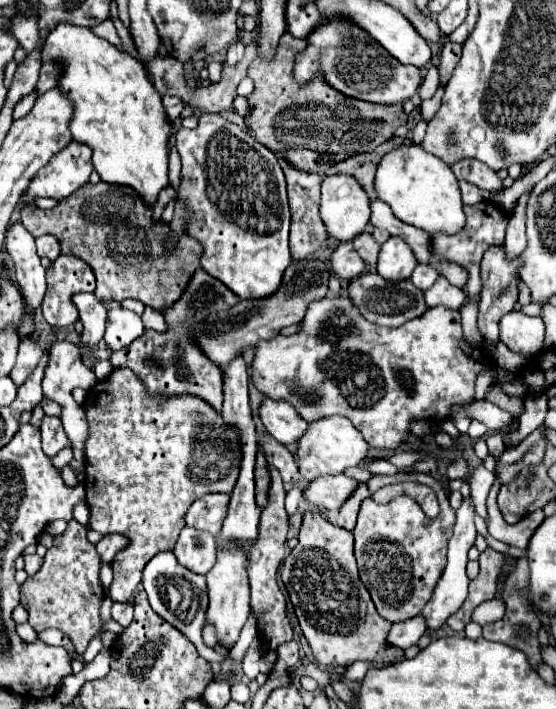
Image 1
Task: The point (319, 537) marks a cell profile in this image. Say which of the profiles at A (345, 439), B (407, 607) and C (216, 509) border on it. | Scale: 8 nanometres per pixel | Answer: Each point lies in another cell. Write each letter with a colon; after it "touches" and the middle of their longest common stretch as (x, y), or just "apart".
A: apart
B: touches (364, 584)
C: apart

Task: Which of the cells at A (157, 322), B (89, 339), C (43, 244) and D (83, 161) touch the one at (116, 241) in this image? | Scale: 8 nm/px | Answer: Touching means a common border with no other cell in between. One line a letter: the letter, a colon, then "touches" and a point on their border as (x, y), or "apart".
A: touches (153, 308)
B: touches (97, 297)
C: touches (52, 235)
D: touches (73, 191)

